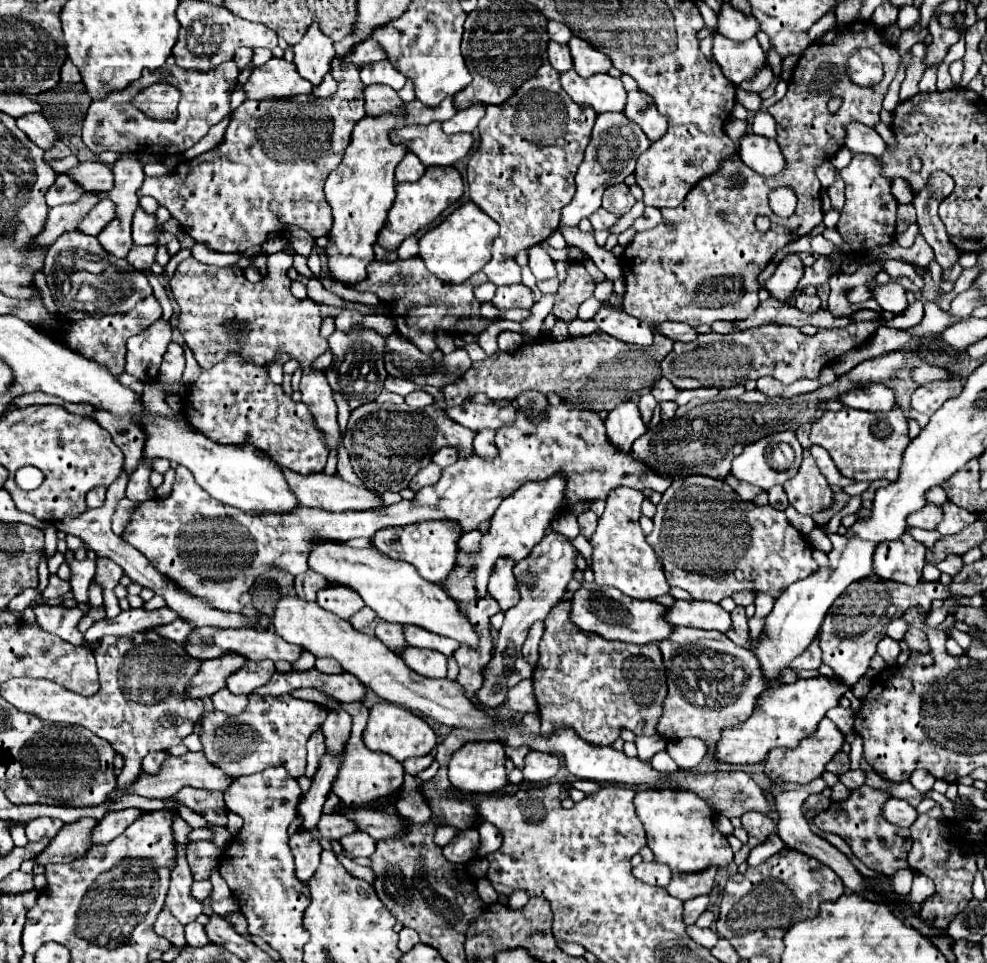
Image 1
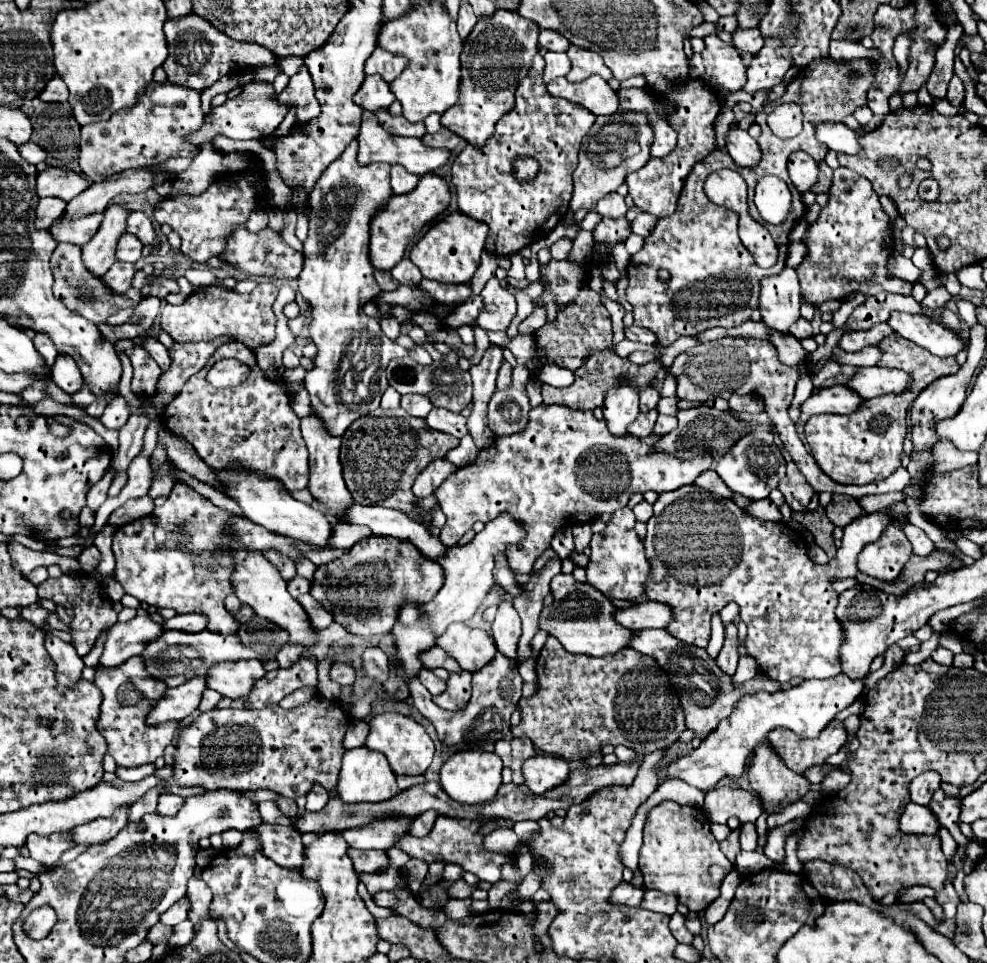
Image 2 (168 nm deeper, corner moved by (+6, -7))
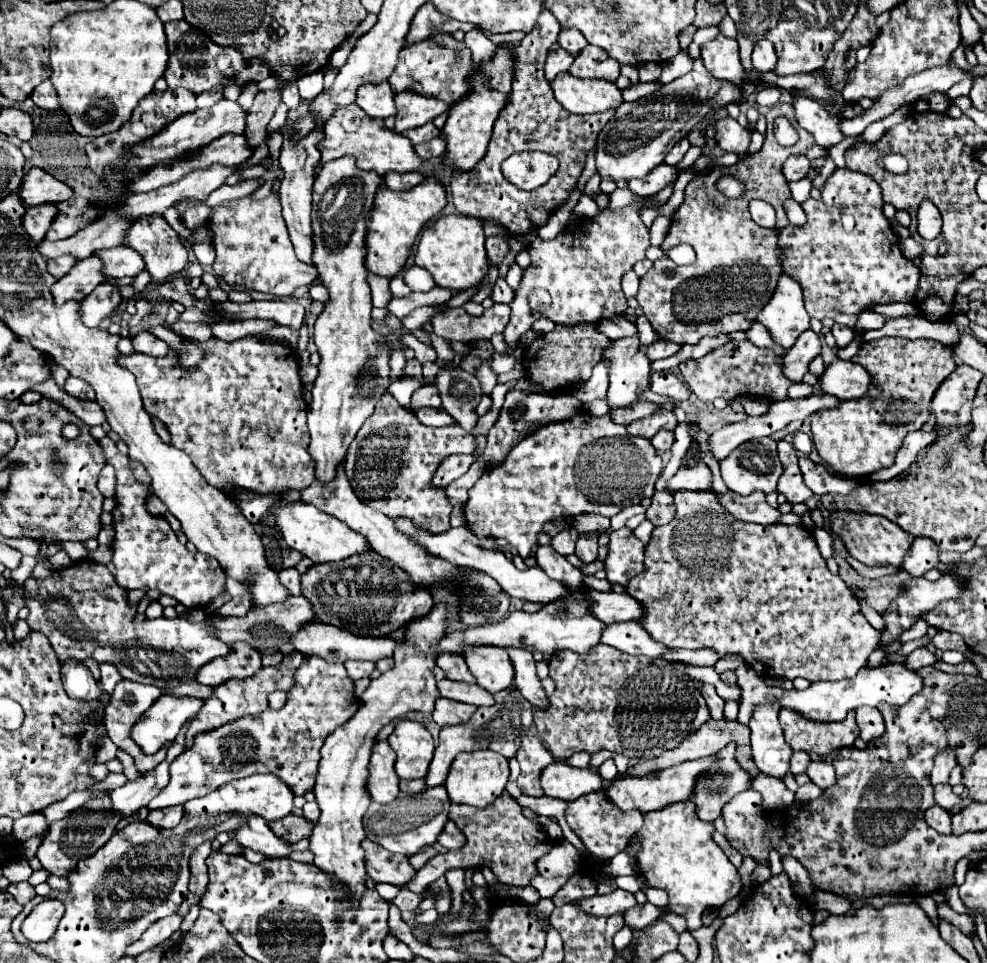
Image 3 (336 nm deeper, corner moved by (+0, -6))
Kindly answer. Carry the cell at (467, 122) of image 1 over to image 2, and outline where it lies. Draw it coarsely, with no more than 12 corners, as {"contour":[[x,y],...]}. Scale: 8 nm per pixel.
{"contour":[[449,128],[425,134],[427,146],[457,150],[467,144]]}

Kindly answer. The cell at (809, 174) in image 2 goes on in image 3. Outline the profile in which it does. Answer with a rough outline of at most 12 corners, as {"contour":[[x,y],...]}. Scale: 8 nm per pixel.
{"contour":[[791,155],[783,163],[787,181],[807,177],[809,159]]}

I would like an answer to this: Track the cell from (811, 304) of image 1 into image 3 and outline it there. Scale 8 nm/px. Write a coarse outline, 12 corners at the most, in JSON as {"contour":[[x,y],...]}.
{"contour":[[809,329],[783,357],[787,379],[799,383],[821,355],[821,339]]}

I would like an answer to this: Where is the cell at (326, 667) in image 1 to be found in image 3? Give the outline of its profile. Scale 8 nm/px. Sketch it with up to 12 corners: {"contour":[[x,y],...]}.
{"contour":[[347,661],[347,673],[357,681],[375,669],[371,661]]}

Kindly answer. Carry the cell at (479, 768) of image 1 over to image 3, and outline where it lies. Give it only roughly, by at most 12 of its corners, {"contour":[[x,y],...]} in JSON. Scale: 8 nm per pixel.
{"contour":[[491,749],[459,753],[445,787],[453,803],[483,809],[509,781]]}

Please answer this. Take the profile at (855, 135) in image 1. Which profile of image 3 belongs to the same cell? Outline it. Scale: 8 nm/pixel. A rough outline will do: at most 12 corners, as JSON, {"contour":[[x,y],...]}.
{"contour":[[807,97],[793,101],[799,127],[829,149],[843,139],[839,117]]}

